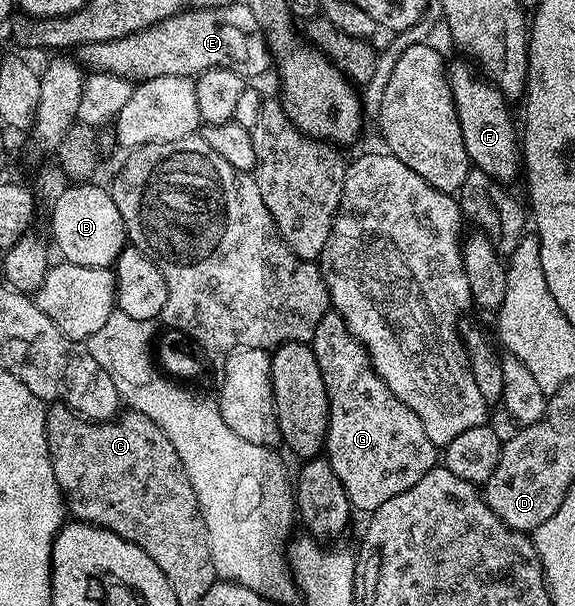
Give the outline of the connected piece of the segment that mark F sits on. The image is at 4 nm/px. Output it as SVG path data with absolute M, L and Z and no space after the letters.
M456 76L451 87L467 160L478 172L489 175L494 181L508 183L521 173L521 141L517 136L517 125L507 114L508 102L503 94L494 85L476 77Z

